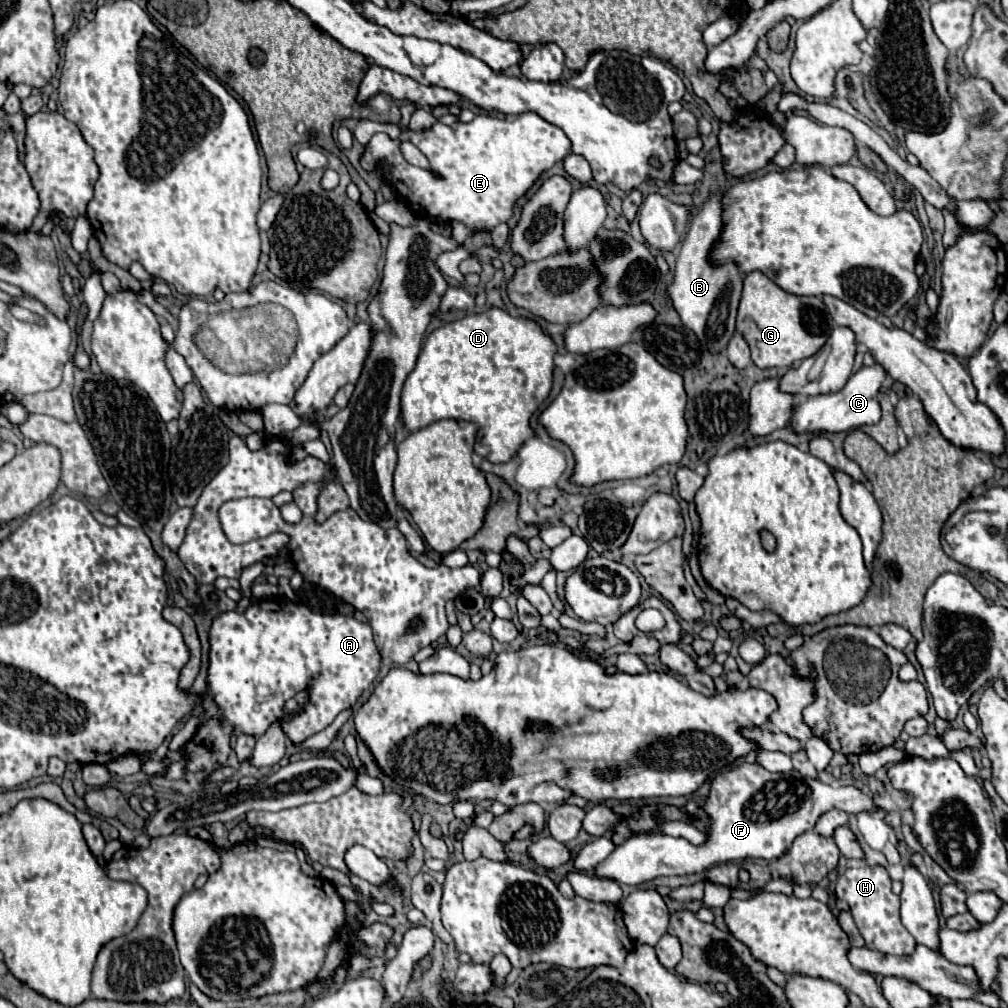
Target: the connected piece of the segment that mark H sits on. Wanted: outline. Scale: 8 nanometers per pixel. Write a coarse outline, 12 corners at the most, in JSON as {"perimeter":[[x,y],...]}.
{"perimeter":[[883,866],[837,878],[869,950],[911,954],[900,898]]}

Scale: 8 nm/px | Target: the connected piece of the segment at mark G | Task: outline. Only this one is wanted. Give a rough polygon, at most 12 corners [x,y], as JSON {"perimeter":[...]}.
{"perimeter":[[749,272],[737,332],[759,368],[787,370],[829,338],[817,296]]}

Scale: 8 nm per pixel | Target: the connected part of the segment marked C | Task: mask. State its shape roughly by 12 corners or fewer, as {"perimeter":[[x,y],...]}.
{"perimeter":[[881,364],[839,392],[797,398],[795,432],[849,432],[881,420]]}

